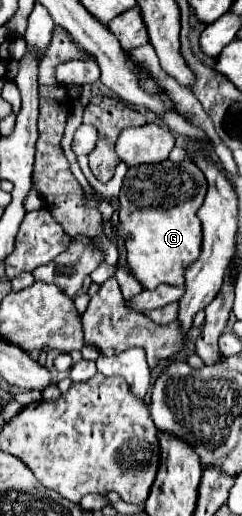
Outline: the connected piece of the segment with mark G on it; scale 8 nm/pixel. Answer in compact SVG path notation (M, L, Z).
M185 158L179 164L165 160L161 164L141 164L127 170L119 194L119 204L121 204L119 234L121 238L125 238L129 266L133 268L133 274L137 276L143 288L155 290L159 284L171 284L171 286L185 284L183 274L187 266L195 262L201 254L203 232L201 232L201 220L197 218L197 210L201 208L205 194L207 194L207 180L191 158Z

